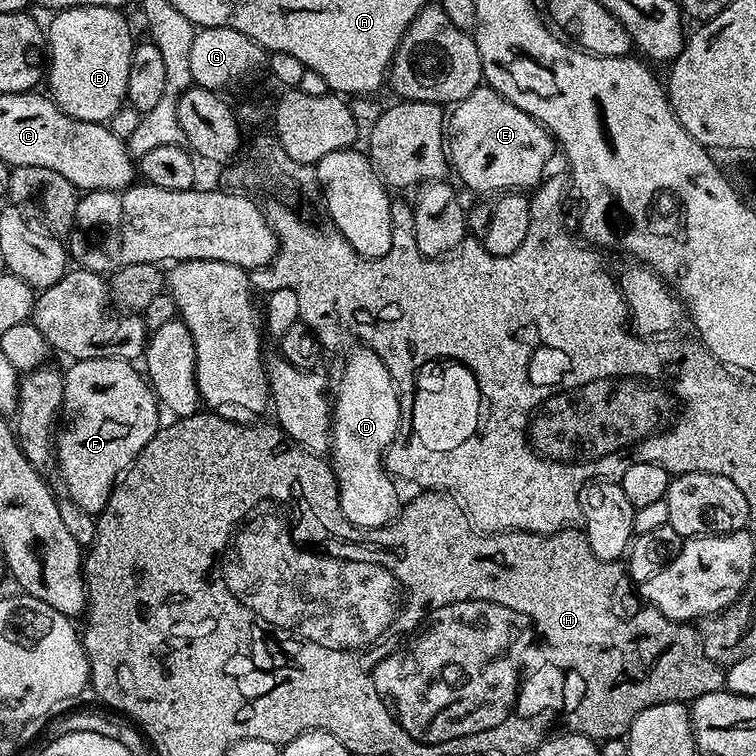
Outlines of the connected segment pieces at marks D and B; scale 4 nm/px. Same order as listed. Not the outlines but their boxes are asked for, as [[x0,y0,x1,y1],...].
[[330,347,402,528],[46,6,134,124]]

